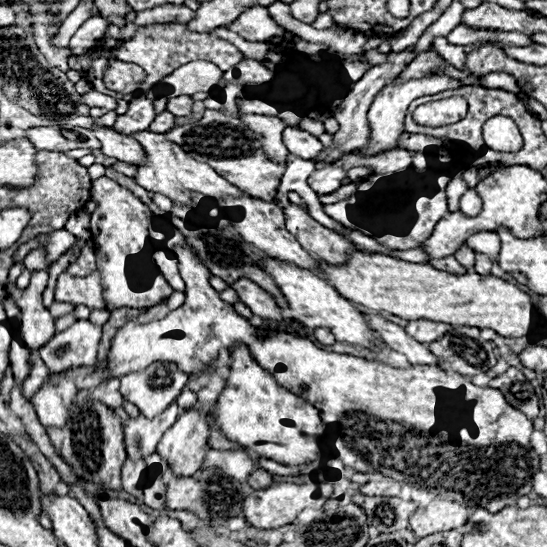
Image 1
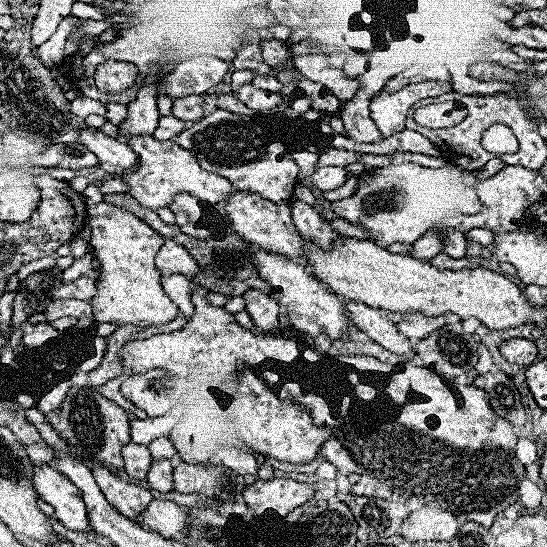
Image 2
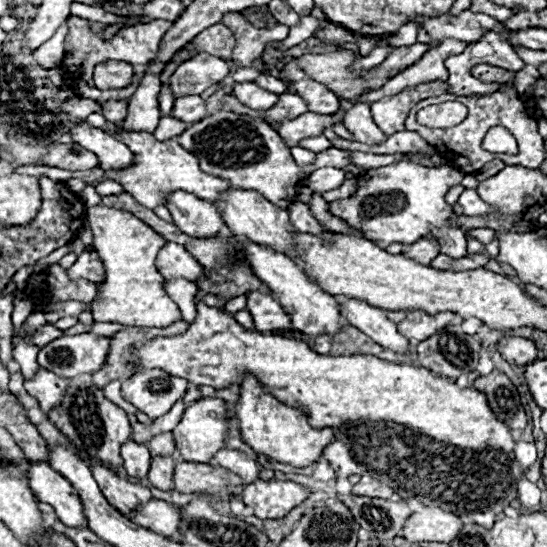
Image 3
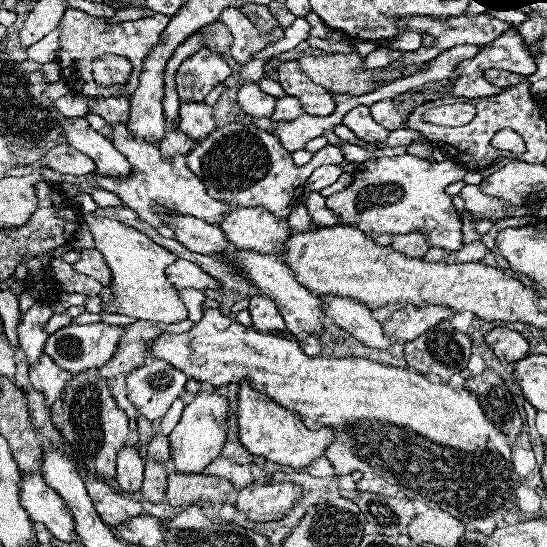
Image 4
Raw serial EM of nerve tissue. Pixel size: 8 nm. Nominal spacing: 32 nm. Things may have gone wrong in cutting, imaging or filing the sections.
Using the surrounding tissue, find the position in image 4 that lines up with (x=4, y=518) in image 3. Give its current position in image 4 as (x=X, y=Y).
(x=0, y=537)

